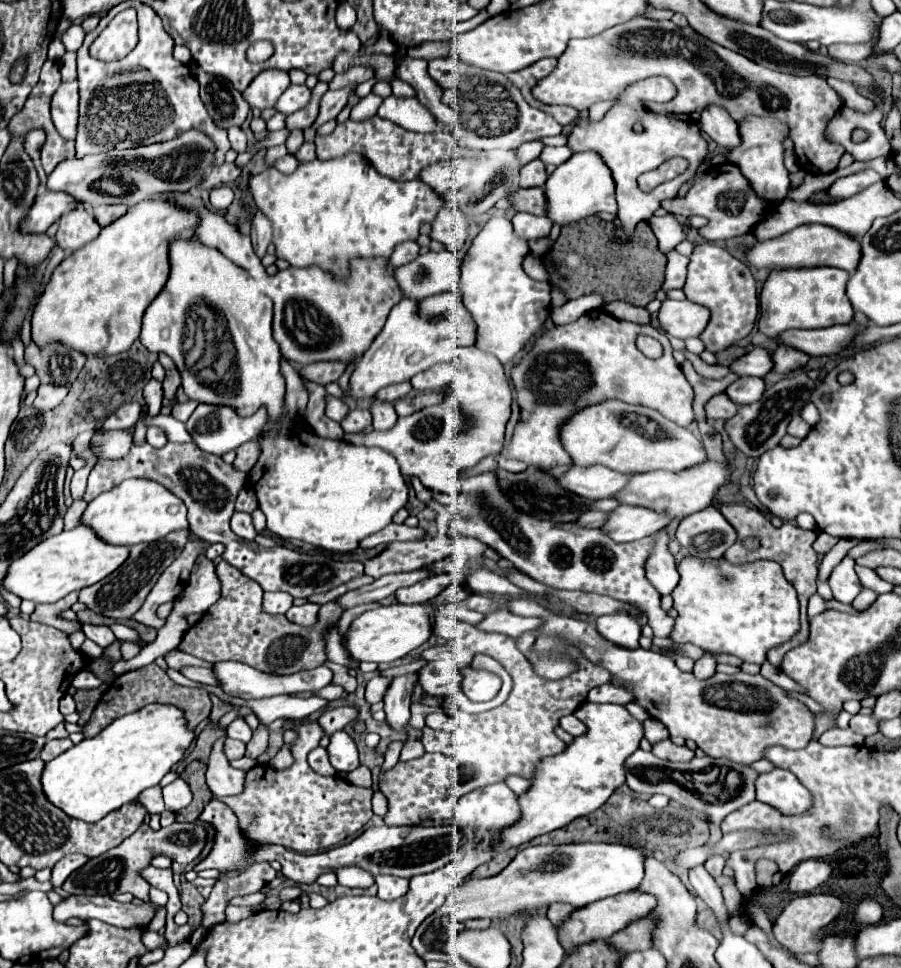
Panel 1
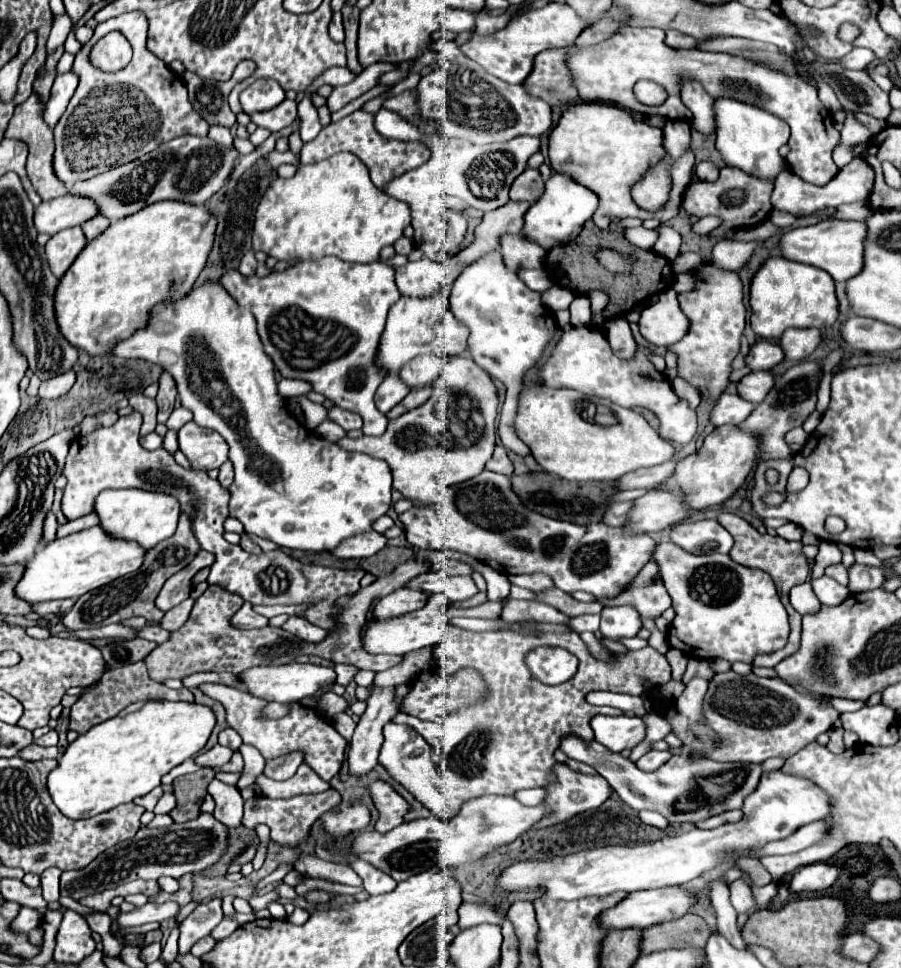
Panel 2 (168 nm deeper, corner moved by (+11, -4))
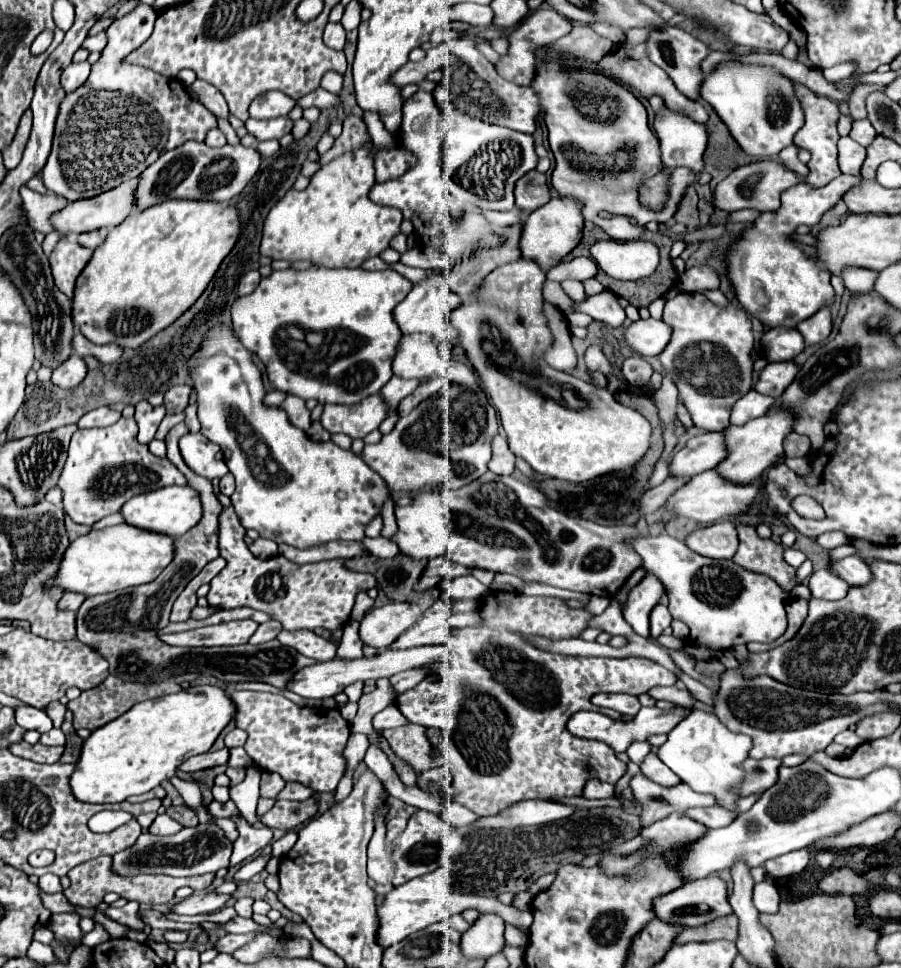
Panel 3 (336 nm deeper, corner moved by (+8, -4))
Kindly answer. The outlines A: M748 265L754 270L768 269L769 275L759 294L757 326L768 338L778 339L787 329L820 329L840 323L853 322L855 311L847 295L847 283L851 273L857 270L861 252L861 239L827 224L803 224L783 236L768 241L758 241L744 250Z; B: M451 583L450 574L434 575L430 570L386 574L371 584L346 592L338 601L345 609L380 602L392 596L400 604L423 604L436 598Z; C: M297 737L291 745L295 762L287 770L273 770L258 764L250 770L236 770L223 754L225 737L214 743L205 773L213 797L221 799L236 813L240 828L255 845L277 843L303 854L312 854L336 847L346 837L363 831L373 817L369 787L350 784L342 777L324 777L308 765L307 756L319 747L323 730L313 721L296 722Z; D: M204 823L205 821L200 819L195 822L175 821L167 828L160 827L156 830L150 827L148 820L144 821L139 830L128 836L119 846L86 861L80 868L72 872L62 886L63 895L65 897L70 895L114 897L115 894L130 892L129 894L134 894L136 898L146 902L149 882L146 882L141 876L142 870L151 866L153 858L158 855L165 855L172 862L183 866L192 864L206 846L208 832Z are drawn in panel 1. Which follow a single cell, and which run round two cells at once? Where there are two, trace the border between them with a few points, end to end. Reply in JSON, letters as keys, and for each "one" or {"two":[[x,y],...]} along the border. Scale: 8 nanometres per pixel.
{"A":{"two":[[769,270],[771,268],[827,265],[845,269],[850,273]]},"B":{"two":[[435,575],[431,575],[409,586],[400,587],[393,595]]},"C":{"two":[[245,772],[244,787],[240,793],[224,796],[221,799]]},"D":"one"}

